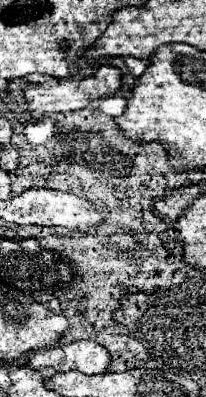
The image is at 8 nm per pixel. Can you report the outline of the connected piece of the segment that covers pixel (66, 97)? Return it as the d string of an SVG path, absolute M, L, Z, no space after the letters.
M101 65L95 69L93 77L85 77L81 81L69 79L69 81L57 81L53 85L51 83L29 83L23 89L23 97L27 101L27 111L35 119L39 119L41 115L47 115L47 113L59 113L59 111L65 113L65 111L73 111L73 109L83 109L91 101L113 95L119 87L121 87L121 71L115 67L109 67L109 65Z

